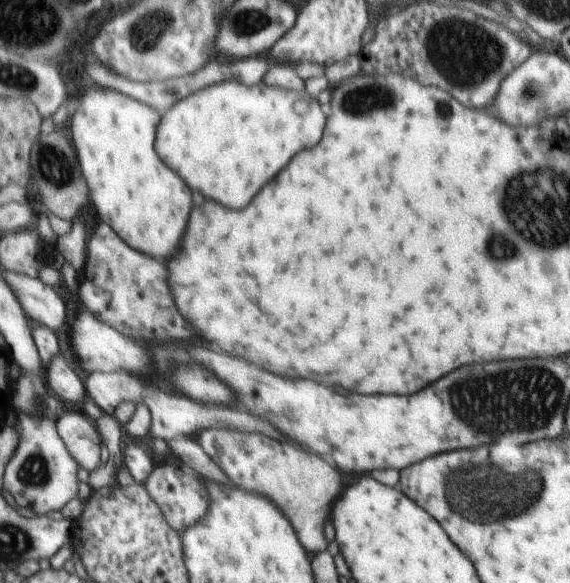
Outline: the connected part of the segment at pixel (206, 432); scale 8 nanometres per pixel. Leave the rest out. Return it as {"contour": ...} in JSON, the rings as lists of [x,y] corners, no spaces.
{"contour":[[[230,428],[203,429],[198,443],[236,486],[276,504],[292,521],[300,533],[300,541],[304,541],[312,553],[326,549],[322,523],[326,519],[330,501],[334,501],[340,493],[340,477],[334,467],[326,465],[320,457],[296,447],[294,443],[268,437],[265,430],[260,429],[252,432]]]}

